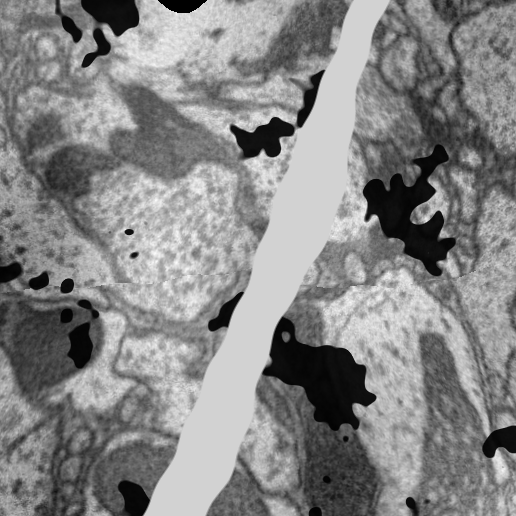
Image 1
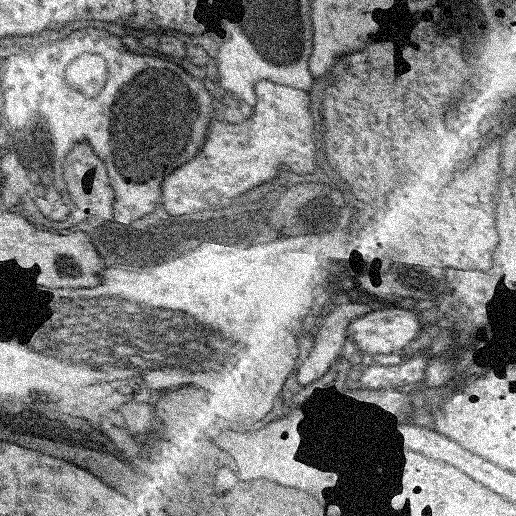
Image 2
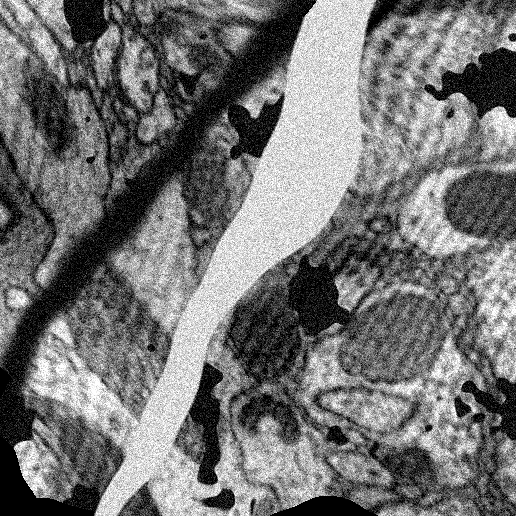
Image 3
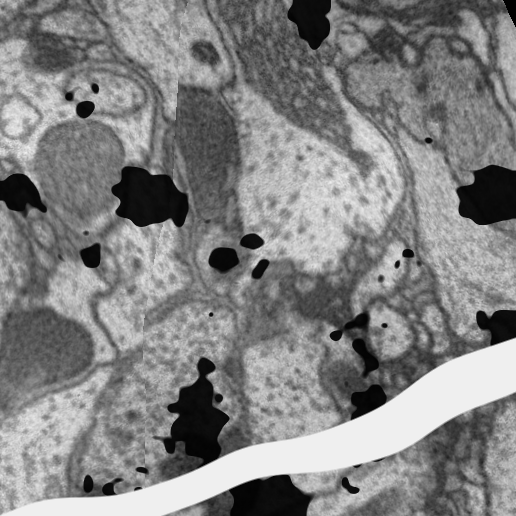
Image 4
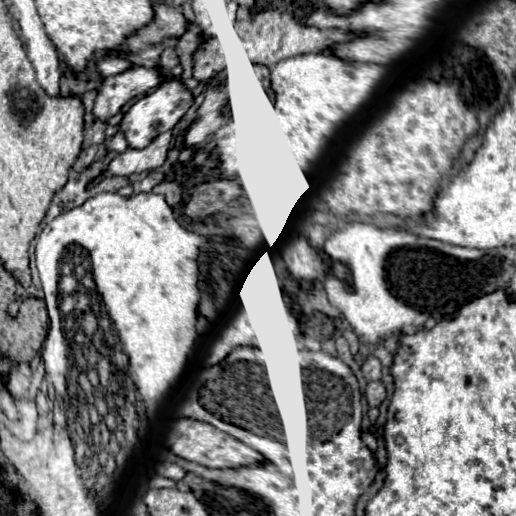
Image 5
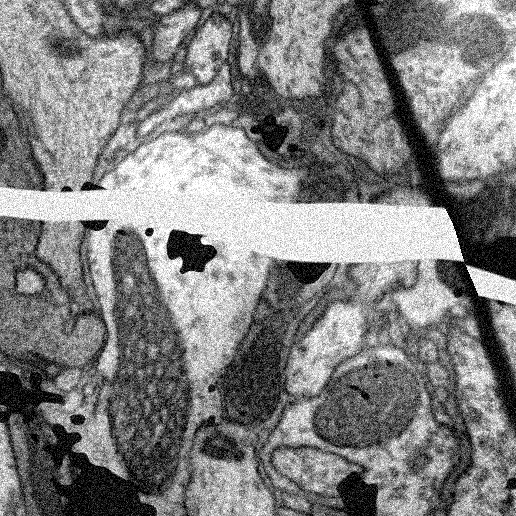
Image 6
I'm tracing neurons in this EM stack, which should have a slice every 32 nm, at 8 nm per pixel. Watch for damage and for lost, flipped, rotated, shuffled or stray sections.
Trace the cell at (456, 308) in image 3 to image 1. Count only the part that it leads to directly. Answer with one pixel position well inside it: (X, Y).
(69, 469)

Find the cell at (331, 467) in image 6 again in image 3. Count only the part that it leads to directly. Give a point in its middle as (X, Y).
(363, 407)

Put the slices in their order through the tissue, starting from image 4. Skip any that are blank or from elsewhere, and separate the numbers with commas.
4, 2, 1, 6, 5, 3

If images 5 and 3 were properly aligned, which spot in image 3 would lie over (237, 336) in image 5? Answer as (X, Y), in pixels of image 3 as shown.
(363, 288)

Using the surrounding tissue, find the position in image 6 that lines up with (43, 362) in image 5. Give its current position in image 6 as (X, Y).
(94, 365)

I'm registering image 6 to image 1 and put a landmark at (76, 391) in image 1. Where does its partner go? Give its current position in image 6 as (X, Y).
(444, 307)

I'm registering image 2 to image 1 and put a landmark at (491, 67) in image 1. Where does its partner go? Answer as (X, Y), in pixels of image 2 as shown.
(515, 402)

